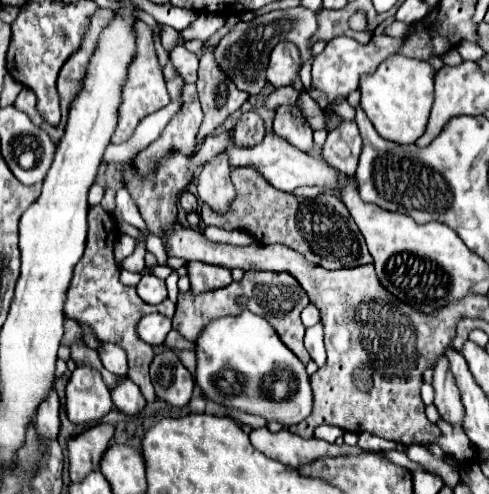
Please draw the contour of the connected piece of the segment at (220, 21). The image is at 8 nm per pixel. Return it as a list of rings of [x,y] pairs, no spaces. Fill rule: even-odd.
[[[200,12],[198,18],[196,18],[188,28],[184,28],[184,30],[180,32],[180,36],[182,36],[184,42],[194,40],[194,38],[206,42],[206,40],[208,40],[218,28],[222,28],[222,26],[224,26],[224,16],[220,16],[220,14],[210,14],[210,12]]]

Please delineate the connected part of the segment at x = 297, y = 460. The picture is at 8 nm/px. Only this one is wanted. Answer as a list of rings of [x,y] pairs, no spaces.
[[[268,428],[252,430],[250,442],[262,454],[276,458],[276,460],[280,460],[288,466],[294,466],[294,468],[300,468],[300,466],[304,466],[320,456],[357,455],[364,452],[357,445],[336,446],[336,444],[328,444],[324,440],[318,440],[318,438],[304,440],[286,428],[276,432],[276,434],[272,434]]]

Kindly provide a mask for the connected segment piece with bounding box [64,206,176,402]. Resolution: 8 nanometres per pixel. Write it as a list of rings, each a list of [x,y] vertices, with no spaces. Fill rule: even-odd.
[[[90,206],[88,210],[88,242],[86,252],[76,264],[72,284],[68,288],[68,300],[66,300],[66,316],[76,320],[82,326],[90,326],[92,332],[98,336],[100,342],[112,342],[126,350],[128,356],[128,378],[134,380],[134,384],[140,388],[146,402],[154,402],[154,388],[150,382],[149,367],[154,358],[152,346],[146,344],[136,334],[136,324],[142,316],[150,312],[160,312],[168,318],[172,318],[176,305],[169,299],[160,304],[146,304],[140,300],[140,296],[132,288],[120,288],[120,270],[114,270],[114,226],[112,216],[102,210],[102,206]]]

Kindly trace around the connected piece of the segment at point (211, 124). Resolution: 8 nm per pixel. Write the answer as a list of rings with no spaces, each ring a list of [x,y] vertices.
[[[202,50],[198,68],[198,96],[204,112],[204,120],[196,136],[196,144],[200,148],[204,138],[214,134],[216,128],[220,128],[222,122],[248,100],[248,94],[238,90],[228,76],[224,76],[214,62],[214,50]]]

